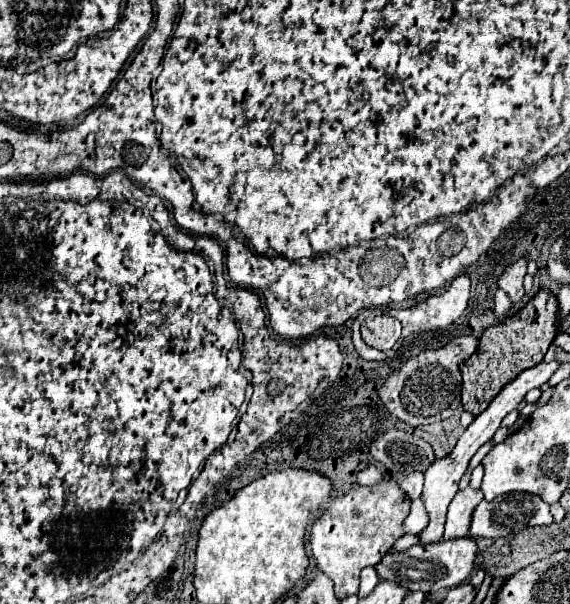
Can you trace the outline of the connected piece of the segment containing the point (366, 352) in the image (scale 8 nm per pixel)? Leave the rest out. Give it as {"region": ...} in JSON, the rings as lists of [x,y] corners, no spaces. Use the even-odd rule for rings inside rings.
{"region":[[[356,317],[354,323],[352,323],[352,341],[354,341],[354,347],[356,347],[356,351],[360,353],[360,357],[366,359],[366,361],[382,361],[382,359],[388,359],[388,357],[394,357],[394,355],[396,355],[394,349],[390,349],[390,351],[378,351],[378,349],[368,347],[368,345],[364,343],[364,339],[360,337],[358,317]]]}

